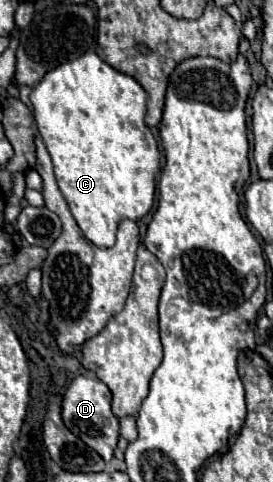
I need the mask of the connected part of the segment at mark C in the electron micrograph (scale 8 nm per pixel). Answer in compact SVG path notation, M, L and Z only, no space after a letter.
M85 53L75 61L63 63L49 71L31 91L37 129L51 155L57 185L71 209L73 219L85 239L95 247L107 249L115 245L115 231L123 219L139 221L153 205L155 175L159 171L159 149L153 133L145 125L147 93L129 75L119 73L99 59L97 53Z

